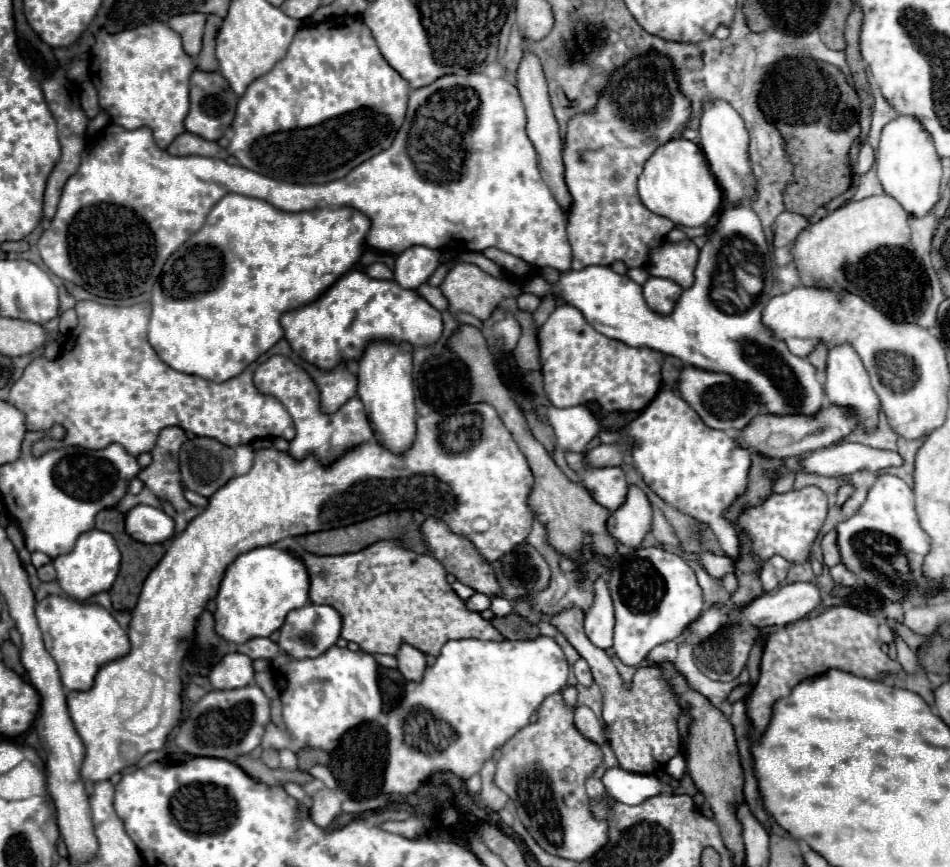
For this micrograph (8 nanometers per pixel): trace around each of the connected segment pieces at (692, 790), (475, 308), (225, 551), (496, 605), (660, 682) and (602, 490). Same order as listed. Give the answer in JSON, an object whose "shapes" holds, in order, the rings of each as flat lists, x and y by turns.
{"shapes":[[[688,772,682,776,682,782,680,782,680,786,678,786,674,792,688,794,688,796,692,796,692,798,698,794,698,788,694,786,694,782,692,782,692,778,690,778,690,774,688,774]],[[456,262,450,272,446,274,444,282,440,284,440,290,442,294,446,296,448,300,448,310,452,314,456,312,468,312,480,320,488,320,492,310,508,296,512,298,518,298,520,296,520,286,518,284,512,284,508,280,502,280,502,278,494,278,490,274,486,274,484,270,480,270,478,266,474,264,464,264,464,262]],[[466,404,462,408,456,410,456,414,450,414,450,416,444,416,440,412,430,412,426,416,418,416,416,420,416,426,418,426,418,432,416,432,416,440,414,444,400,452,400,454,394,454,390,452,386,446,382,446,380,442,362,442,358,446,352,446,350,450,346,450,342,456,338,456,332,464,322,464,322,460,318,460,314,454,308,454,306,458,302,460,296,460,292,458,288,452,278,452,274,448,264,448,264,450,256,450,256,458,254,458,254,466,250,472,242,474,242,476,236,476,232,480,228,480,218,492,214,492,214,496,210,496,208,500,208,506,204,508,202,514,198,514,196,518,190,520,190,524,186,526,184,532,180,532,172,542,170,542,170,548,166,550,164,558,158,562,158,566,148,574,148,578,144,580,144,588,138,596,138,602,132,610,132,622,130,622,130,628,128,628,128,636,130,636,130,652,122,658,116,658,112,662,106,662,96,678,94,678,94,686,86,692,68,692,68,710,70,710,70,718,74,722,74,728,76,732,80,734,84,746,86,746,86,758,84,758,84,764,82,764,82,778,86,780,92,780,92,782,98,782,98,780,108,780,112,774,128,768,128,766,134,766,138,764,144,754,148,754,150,750,162,750,162,746,166,744,166,738,168,734,172,732,172,728,180,722,180,714,182,714,182,680,180,680,180,670,182,670,182,660,190,648,190,640,194,640,194,632,196,632,196,624,198,624,198,618,200,614,206,610,206,604,210,600,216,598,218,594,218,586,220,586,220,580,224,576,224,570,228,568,228,564,242,552,248,552,250,548,258,548,258,546,268,546,268,544,276,544,284,538,294,538,294,536,302,536,302,534,310,534,310,532,320,532,320,530,332,530,332,528,340,528,340,526,350,526,350,524,356,524,356,522,362,522,362,520,368,520,368,518,374,518,374,516,380,516,380,514,386,514,386,512,392,512,392,510,416,510,420,508,422,512,426,514,434,514,438,518,442,518,452,532,460,534,460,536,466,536,468,540,474,542,474,546,478,548,478,552,482,556,486,556,490,562,498,560,502,554,510,552,514,546,522,544,530,530,532,530,532,522,534,522,534,512,532,508,528,506,528,496,532,492,532,486,534,486,534,476,530,472,530,466,526,462,526,458,522,456,520,448,514,444,510,432,504,428,504,424,498,420,498,414,494,412,492,406,488,404]],[[494,596,492,604,490,604,490,610,496,616,508,616,508,614,512,614,512,602,506,600,506,598,502,598,502,596]],[[588,640,588,664,594,676,594,682,602,688,604,694,604,724,610,748,620,764,620,768,640,774,654,774,666,766,670,758,680,752,680,736,676,720,682,712,676,692,670,682,664,678,658,666,638,668,634,674,632,688,624,690,618,670,606,650,594,646]],[[564,450,568,466,576,472,582,486,592,494,592,498,608,508,614,510,626,500,626,476,622,468,596,468,586,462,586,452,572,452]]]}

